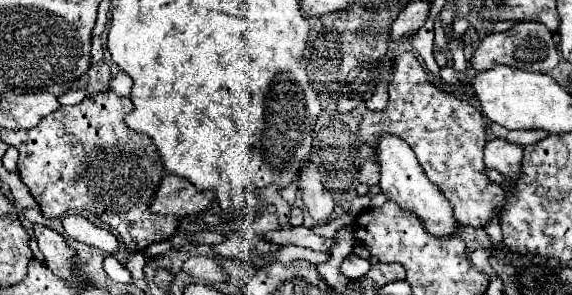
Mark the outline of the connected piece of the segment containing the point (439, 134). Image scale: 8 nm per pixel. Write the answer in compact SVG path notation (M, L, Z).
M409 52L399 54L395 60L395 74L389 86L389 106L385 112L363 114L359 126L359 138L369 146L375 146L379 134L389 132L405 140L417 154L429 180L443 192L453 206L453 216L459 224L471 228L485 228L493 218L503 212L505 190L501 184L491 182L485 176L483 148L487 144L487 124L481 112L469 102L441 92L427 80L425 68Z

